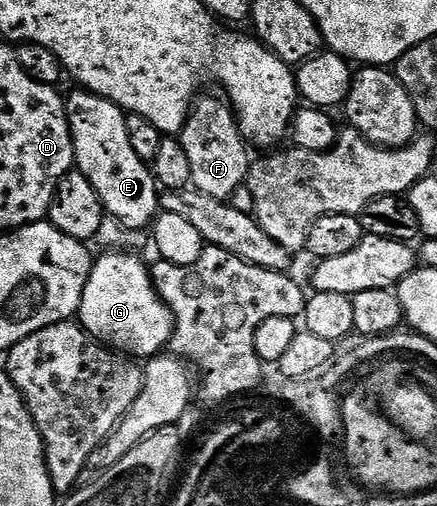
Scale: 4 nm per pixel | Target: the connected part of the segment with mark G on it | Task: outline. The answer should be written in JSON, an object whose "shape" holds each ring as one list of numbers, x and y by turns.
{"shape":[[115,250,93,263,82,294,78,323,93,340,129,358,161,355,169,347,174,327,172,311,156,292,149,265,144,265,136,254]]}

